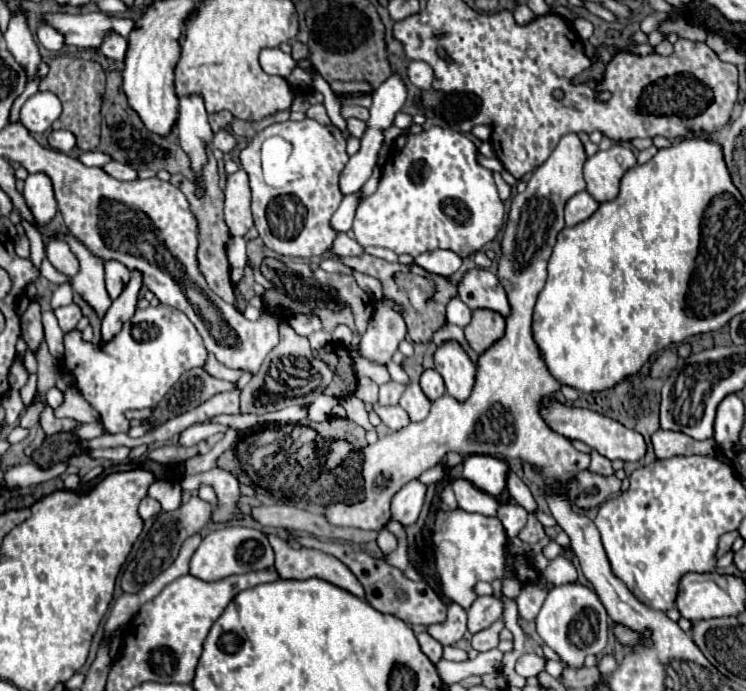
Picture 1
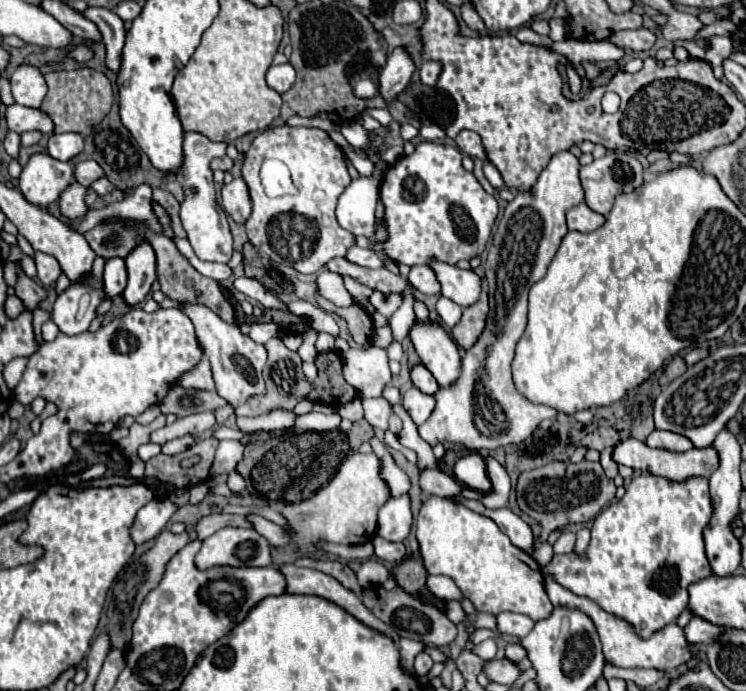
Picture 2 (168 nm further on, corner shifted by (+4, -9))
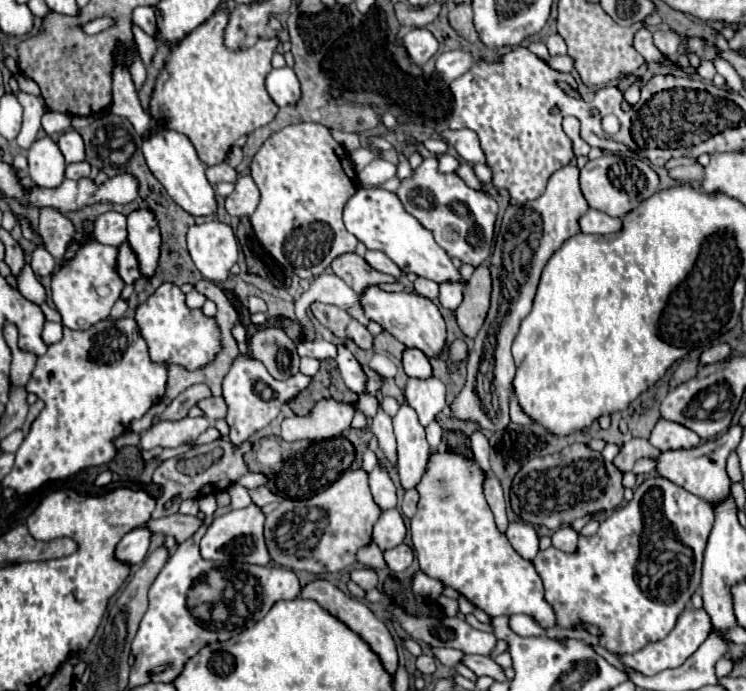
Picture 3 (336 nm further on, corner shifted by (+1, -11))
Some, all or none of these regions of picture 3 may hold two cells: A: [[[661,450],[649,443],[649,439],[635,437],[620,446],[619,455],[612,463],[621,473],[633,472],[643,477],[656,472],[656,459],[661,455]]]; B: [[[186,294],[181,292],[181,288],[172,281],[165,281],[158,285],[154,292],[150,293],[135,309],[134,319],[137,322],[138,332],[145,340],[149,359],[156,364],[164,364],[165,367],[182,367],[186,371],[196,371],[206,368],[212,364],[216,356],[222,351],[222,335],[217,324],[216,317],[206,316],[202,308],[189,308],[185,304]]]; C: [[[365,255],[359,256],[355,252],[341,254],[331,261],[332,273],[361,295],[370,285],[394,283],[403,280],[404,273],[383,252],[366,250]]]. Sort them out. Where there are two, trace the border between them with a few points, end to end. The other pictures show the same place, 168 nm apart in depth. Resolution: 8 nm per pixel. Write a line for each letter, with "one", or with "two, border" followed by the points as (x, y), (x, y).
A: two, border (655, 459), (653, 457), (639, 458), (632, 465), (631, 470)
B: one
C: two, border (361, 257), (375, 269), (390, 274), (396, 279)

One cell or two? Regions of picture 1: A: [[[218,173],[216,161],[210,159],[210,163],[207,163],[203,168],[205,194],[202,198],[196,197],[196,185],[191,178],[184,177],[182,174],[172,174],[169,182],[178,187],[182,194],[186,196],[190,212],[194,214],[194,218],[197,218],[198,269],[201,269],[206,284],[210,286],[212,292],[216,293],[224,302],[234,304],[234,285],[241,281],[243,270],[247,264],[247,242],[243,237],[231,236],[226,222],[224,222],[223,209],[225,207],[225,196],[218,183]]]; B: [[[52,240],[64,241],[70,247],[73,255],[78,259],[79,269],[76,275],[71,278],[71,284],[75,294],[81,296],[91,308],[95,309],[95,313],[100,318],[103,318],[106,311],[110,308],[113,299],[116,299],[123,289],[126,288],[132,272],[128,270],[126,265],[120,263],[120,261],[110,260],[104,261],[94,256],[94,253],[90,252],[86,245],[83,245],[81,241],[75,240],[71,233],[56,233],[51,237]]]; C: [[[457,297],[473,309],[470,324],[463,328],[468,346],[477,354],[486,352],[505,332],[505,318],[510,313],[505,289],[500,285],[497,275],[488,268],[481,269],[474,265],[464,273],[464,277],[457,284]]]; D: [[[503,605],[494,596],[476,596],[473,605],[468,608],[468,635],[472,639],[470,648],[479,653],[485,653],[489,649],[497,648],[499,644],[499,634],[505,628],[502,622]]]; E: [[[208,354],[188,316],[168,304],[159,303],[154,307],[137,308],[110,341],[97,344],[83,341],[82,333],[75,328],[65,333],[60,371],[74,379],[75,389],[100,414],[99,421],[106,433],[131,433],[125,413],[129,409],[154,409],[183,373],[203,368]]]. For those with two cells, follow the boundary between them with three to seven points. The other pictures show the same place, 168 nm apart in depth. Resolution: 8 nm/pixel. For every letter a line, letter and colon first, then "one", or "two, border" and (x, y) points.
A: two, border (230, 235), (224, 246), (227, 263), (230, 267), (230, 280), (234, 284)
B: two, border (105, 261), (104, 286), (111, 300)
C: two, border (473, 310), (475, 308), (490, 308), (505, 317)
D: two, border (501, 620), (499, 619), (488, 627), (469, 635)
E: one

